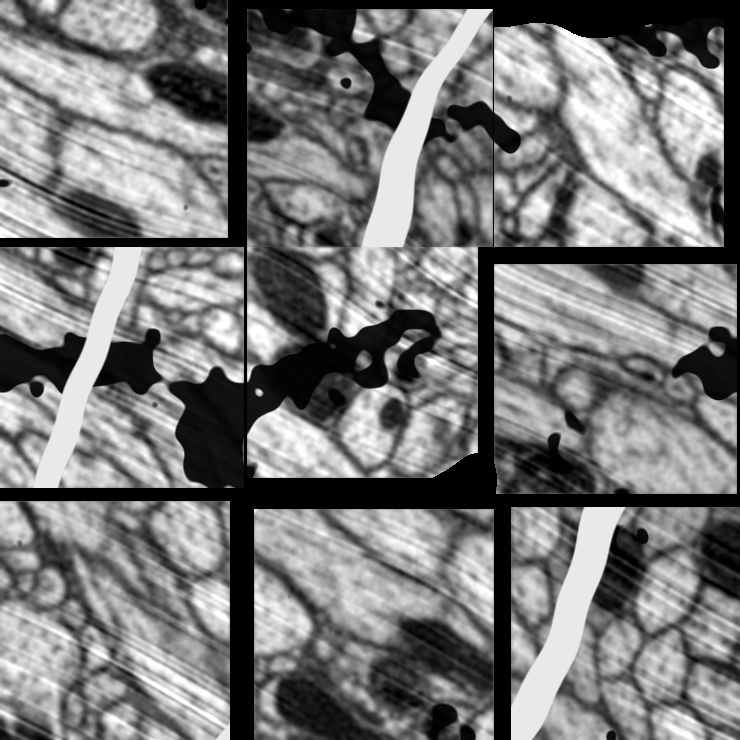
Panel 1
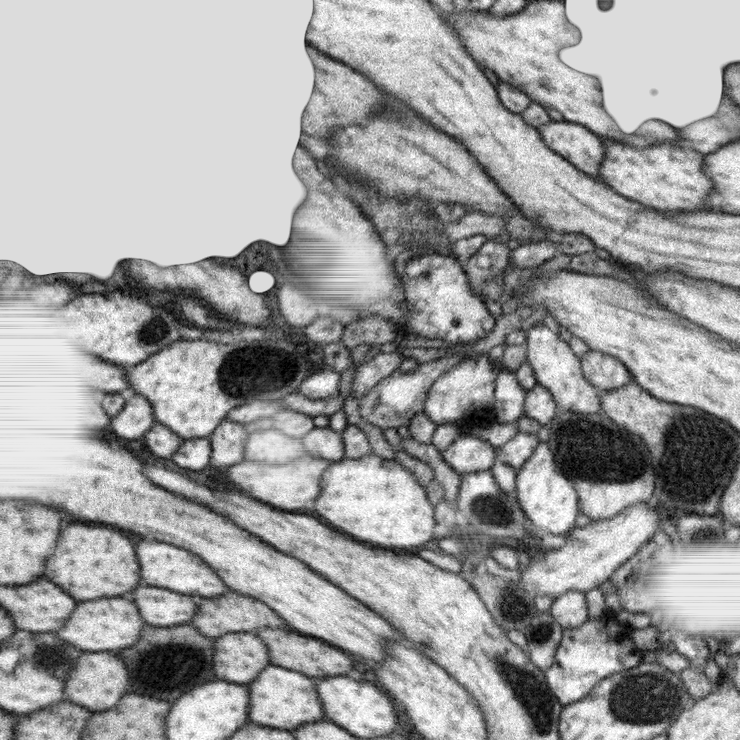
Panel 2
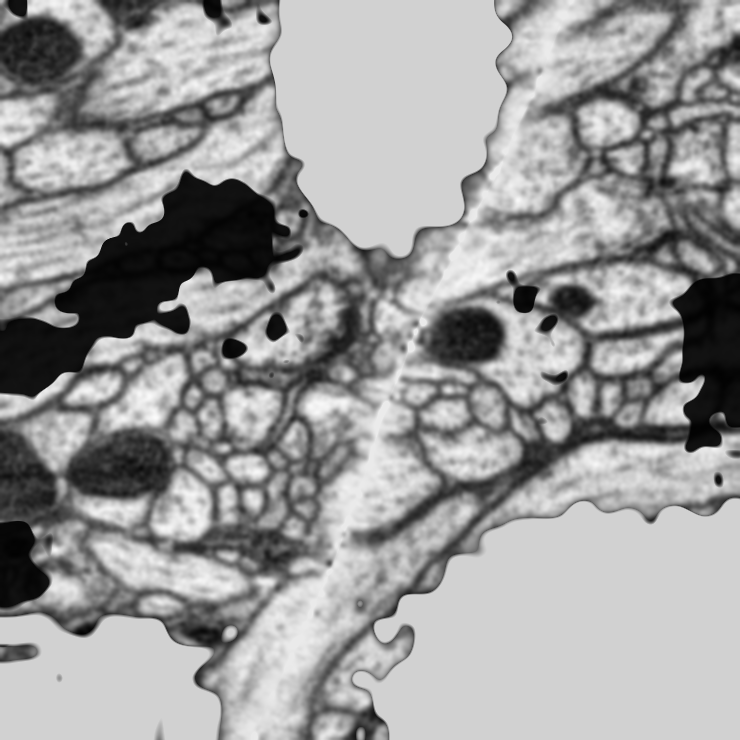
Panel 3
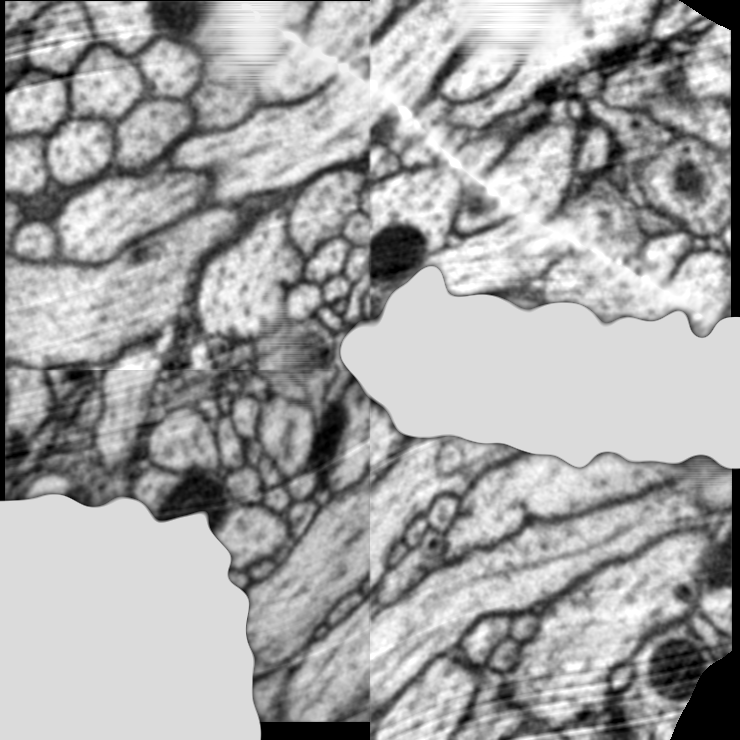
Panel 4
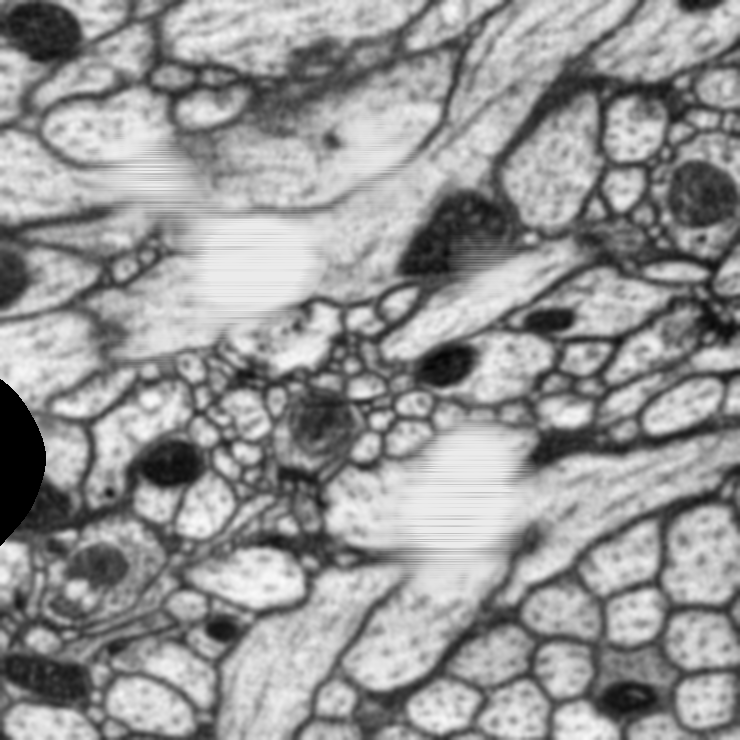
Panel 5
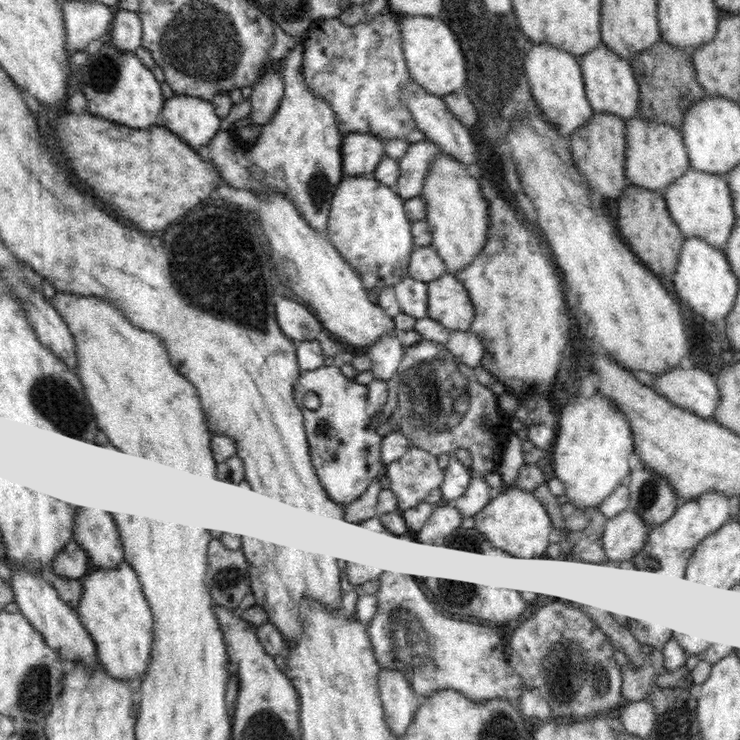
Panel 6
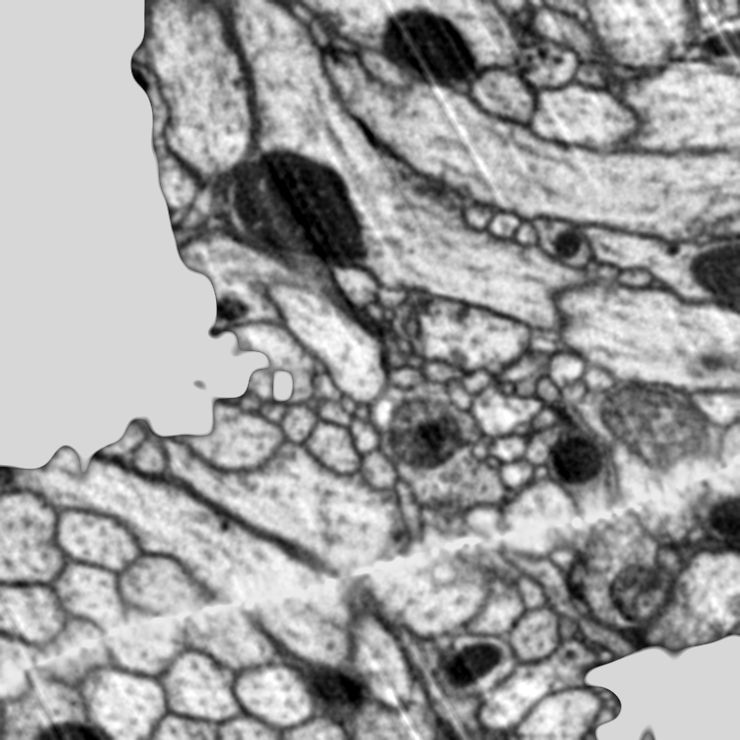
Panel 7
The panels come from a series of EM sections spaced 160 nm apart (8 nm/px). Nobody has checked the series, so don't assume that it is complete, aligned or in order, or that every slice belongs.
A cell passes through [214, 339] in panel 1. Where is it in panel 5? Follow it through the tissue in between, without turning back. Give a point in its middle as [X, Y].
[100, 395]

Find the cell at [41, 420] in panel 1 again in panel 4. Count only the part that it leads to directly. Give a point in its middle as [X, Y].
[477, 644]

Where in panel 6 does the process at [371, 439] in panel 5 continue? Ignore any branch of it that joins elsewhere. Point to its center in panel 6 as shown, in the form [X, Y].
[467, 346]

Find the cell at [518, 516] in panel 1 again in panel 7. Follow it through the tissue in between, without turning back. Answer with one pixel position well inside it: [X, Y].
[35, 613]

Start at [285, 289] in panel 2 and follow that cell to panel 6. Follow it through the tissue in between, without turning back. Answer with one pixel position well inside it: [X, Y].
[295, 319]

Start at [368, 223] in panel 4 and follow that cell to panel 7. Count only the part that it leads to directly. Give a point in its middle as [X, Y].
[300, 421]

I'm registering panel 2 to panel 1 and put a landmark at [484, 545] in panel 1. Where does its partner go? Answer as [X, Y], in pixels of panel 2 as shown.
[430, 717]

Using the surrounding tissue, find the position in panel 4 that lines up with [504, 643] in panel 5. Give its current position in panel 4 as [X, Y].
[180, 121]

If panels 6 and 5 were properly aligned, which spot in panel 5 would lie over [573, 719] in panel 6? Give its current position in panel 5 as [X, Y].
[47, 584]

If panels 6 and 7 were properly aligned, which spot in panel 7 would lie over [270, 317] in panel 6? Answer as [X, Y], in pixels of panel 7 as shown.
[345, 262]

